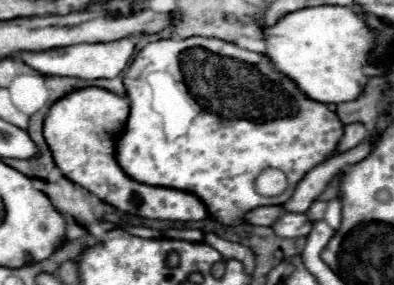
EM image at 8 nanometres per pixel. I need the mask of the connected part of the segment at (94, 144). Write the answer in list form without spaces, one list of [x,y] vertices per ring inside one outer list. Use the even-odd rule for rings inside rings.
[[[84,88],[60,98],[50,108],[44,122],[44,138],[54,154],[56,166],[68,180],[128,214],[174,222],[204,220],[208,210],[190,192],[140,184],[120,168],[116,160],[116,140],[120,132],[124,132],[128,112],[130,100],[126,96],[118,96],[102,88]]]

